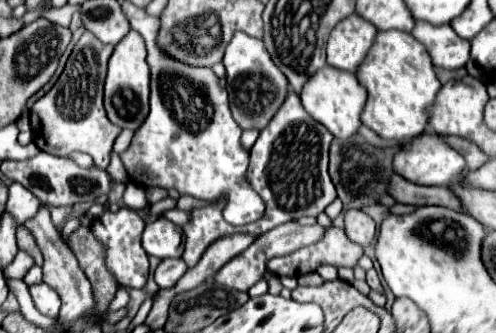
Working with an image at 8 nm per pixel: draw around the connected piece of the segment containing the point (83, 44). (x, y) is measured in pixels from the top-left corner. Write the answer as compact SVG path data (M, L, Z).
M92 32L82 34L54 88L50 88L50 92L46 92L32 104L32 138L40 150L54 156L68 156L70 152L78 150L90 154L98 168L106 168L110 164L112 144L122 132L118 126L110 124L102 106L102 84L112 50L114 46L100 44L100 40Z

